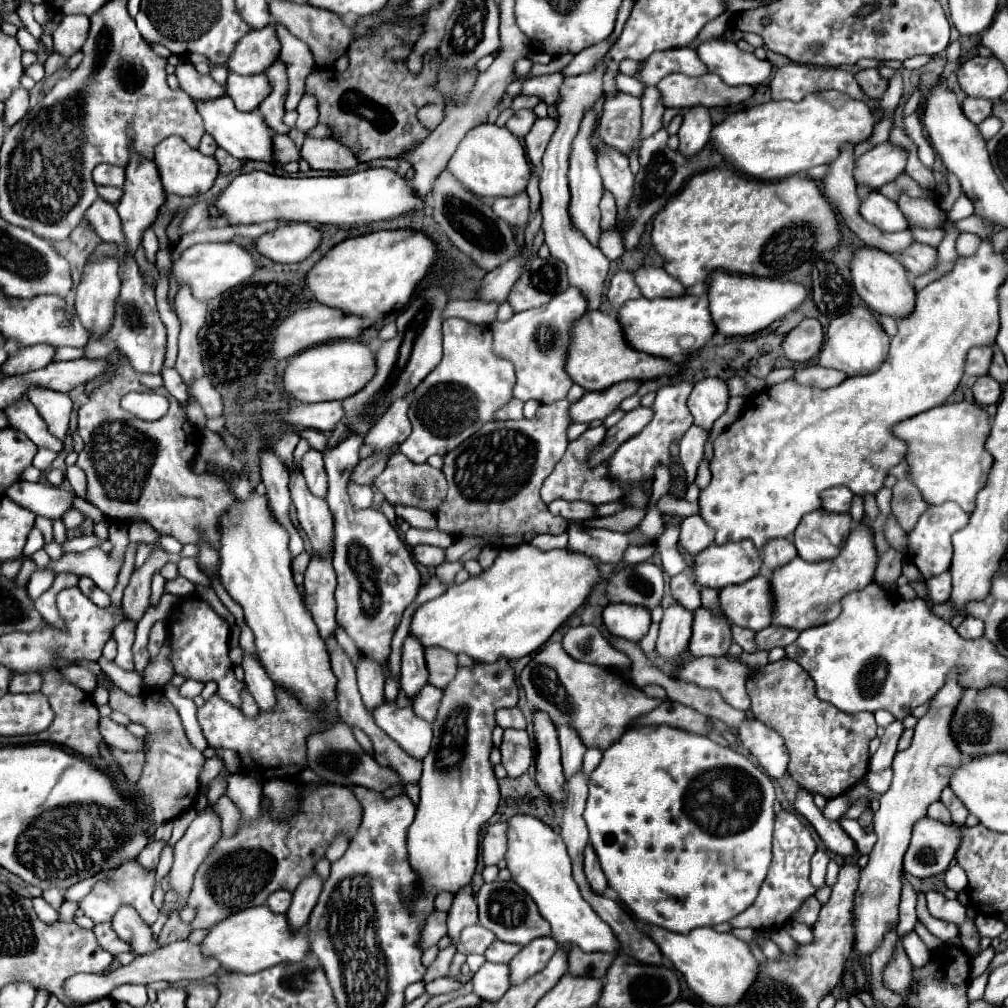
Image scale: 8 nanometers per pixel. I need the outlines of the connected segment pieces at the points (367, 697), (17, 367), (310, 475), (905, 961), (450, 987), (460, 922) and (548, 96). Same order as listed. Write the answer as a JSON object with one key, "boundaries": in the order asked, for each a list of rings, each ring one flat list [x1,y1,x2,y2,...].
{"boundaries":[[[359,656,355,668,357,668,359,692,363,696,363,702,365,702,367,710,371,712,375,706,381,704,381,698,383,698,383,684,385,684,383,666,371,662,371,658]],[[43,344,21,348,7,358,7,362,1,366,1,372,5,376,17,376,29,370,41,370,41,366,47,366,53,362,55,350,57,350,55,346,43,346]],[[309,450,301,460,301,472,307,480,309,490,315,496,325,498,325,494,327,494,327,472,323,468,323,454,317,450]],[[901,940,897,942,897,952,893,956,893,960,887,964,885,972,883,972,883,980,889,986,890,990,895,992,905,992,911,983,913,966,911,960,907,958]],[[451,976,447,978,439,978,439,980,433,980,429,984,425,984,425,994,429,996,437,996,437,994,449,994,449,992,457,992,461,990,463,984]],[[467,886,461,892,457,892,457,896,453,898,451,910,449,910,449,918,447,918,449,932,447,934,451,938,451,944,457,946,457,938,461,936,461,930,473,924,477,924,477,904,473,898,471,886]],[[559,72,549,74,549,76,539,76,539,78,531,78,531,80,523,82,521,94,525,94,525,96,535,94,547,104,555,104,561,84,563,84,563,74,559,74]]]}

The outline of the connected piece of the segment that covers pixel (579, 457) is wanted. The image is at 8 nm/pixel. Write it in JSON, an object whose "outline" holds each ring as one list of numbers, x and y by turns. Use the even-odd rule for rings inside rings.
{"outline":[[605,426,585,430,577,440,569,442,565,456,559,460,553,474,543,482,541,498,543,498,545,504,549,504,557,498,563,498,563,500,583,500,583,502,591,502,591,504,597,506,597,504,603,504,603,502,613,502,613,500,617,500,617,496,621,498,623,488,617,486,619,482,613,482,613,478,609,476,607,462,603,462,601,466,591,468,591,470,587,466,587,456,591,452,593,444,599,444,603,440,603,430,605,430]]}

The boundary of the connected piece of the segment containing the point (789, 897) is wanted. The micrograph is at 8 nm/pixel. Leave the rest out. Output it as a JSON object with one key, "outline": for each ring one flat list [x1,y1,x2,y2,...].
{"outline":[[781,810,775,816,775,834,773,834,773,864,769,868,769,874,759,890,757,900,739,916,735,916,729,924,731,928,755,928,755,930,777,930,785,926,785,922,791,920,791,914,801,906,801,902,809,896,815,894,815,888,809,880,811,872,811,856,815,854,817,846,811,836,811,832,801,824,801,820,787,812]]}

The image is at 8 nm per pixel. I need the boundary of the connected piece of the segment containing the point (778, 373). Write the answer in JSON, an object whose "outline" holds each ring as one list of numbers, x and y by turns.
{"outline":[[777,368,773,370,769,376,767,376,767,386,773,386,777,382,783,382,783,380,789,380,789,376,793,376,795,368]]}

